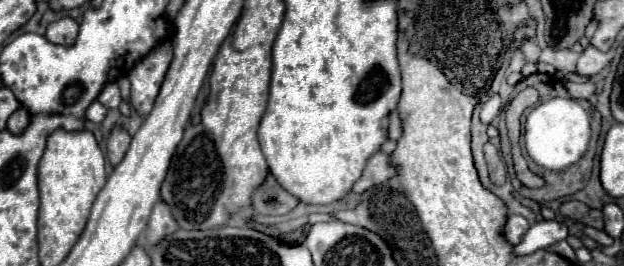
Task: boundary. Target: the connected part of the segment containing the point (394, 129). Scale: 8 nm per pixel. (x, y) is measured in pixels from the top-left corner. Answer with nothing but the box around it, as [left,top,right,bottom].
[389,111,403,141]

